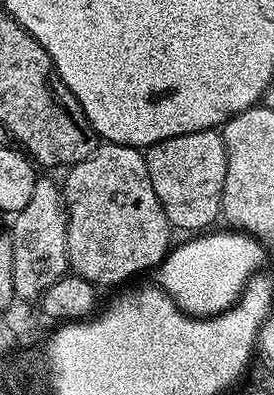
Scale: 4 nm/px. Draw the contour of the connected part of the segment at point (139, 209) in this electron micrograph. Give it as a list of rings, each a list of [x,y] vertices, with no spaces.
[[[101,143],[89,159],[70,166],[66,173],[61,188],[67,215],[67,263],[74,276],[102,287],[127,281],[162,263],[173,230],[149,183],[147,158],[136,146]]]

